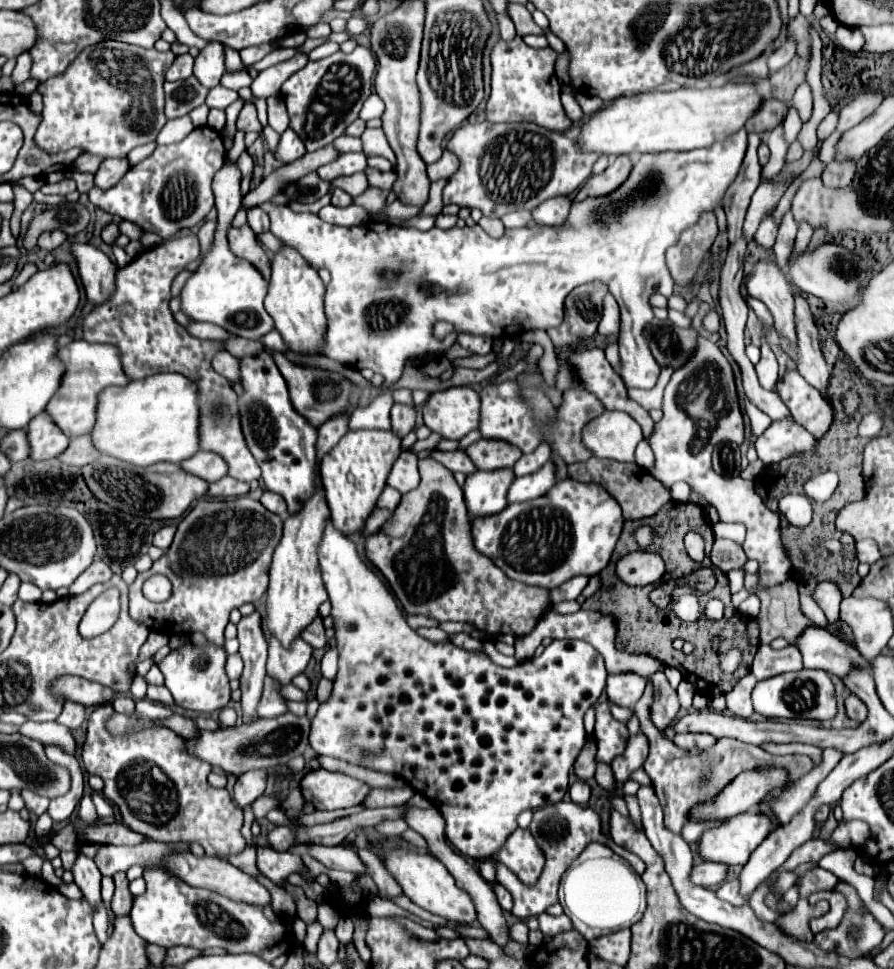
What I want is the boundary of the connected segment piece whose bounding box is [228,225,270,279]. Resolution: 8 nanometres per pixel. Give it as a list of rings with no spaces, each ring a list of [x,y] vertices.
[[[248,225],[242,227],[230,227],[228,229],[228,245],[230,251],[242,259],[248,259],[258,267],[258,271],[268,279],[270,277],[270,257],[258,243],[254,231]]]

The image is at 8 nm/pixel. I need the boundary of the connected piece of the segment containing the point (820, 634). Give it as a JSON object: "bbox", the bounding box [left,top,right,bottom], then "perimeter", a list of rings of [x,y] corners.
{"bbox":[796,629,868,677],"perimeter":[[[804,629],[796,647],[804,657],[804,665],[810,669],[822,669],[838,677],[844,677],[854,665],[868,669],[868,661],[860,657],[856,647],[844,645],[840,639],[836,641],[826,629]]]}

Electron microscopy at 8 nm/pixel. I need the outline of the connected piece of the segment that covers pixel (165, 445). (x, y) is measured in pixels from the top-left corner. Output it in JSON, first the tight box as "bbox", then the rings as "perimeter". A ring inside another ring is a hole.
{"bbox":[92,373,200,467],"perimeter":[[[156,373],[138,381],[130,381],[124,387],[110,387],[98,393],[96,423],[92,429],[94,447],[102,455],[116,457],[130,465],[148,467],[160,461],[180,463],[200,451],[198,445],[198,405],[196,405],[196,387],[190,379],[180,373]]]}

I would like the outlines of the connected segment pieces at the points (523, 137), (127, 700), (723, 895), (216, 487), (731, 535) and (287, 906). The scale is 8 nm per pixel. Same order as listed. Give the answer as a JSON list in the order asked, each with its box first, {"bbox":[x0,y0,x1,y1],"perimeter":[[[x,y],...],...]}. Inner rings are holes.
[{"bbox":[444,121,600,219],"perimeter":[[[482,121],[476,125],[466,123],[454,131],[446,149],[458,157],[460,167],[444,187],[444,205],[456,203],[460,207],[476,207],[486,217],[498,217],[498,219],[506,213],[524,207],[534,209],[550,197],[570,195],[592,175],[592,165],[600,157],[598,153],[582,153],[582,149],[578,149],[578,143],[566,137],[564,133],[556,133],[532,123],[490,123],[490,121]]]},{"bbox":[112,697,134,713],"perimeter":[[[116,697],[112,701],[112,707],[120,713],[130,713],[130,711],[134,711],[134,699],[132,697]]]},{"bbox":[716,881,746,905],"perimeter":[[[726,881],[718,891],[716,891],[716,895],[718,895],[718,899],[722,899],[722,901],[728,901],[728,903],[732,903],[732,905],[744,905],[746,903],[746,899],[740,895],[740,891],[738,891],[738,881]]]},{"bbox":[208,475,250,497],"perimeter":[[[228,475],[208,485],[208,497],[238,497],[238,495],[246,495],[248,491],[250,491],[248,483],[242,483]]]},{"bbox":[712,523,746,545],"perimeter":[[[716,523],[712,527],[714,535],[716,537],[722,537],[722,539],[730,539],[738,545],[744,543],[744,537],[746,537],[746,527],[740,525],[740,523]]]},{"bbox":[256,876,296,916],"perimeter":[[[265,876],[257,877],[256,880],[270,891],[273,910],[277,914],[296,916],[296,904],[291,895],[283,888],[275,885]]]}]

